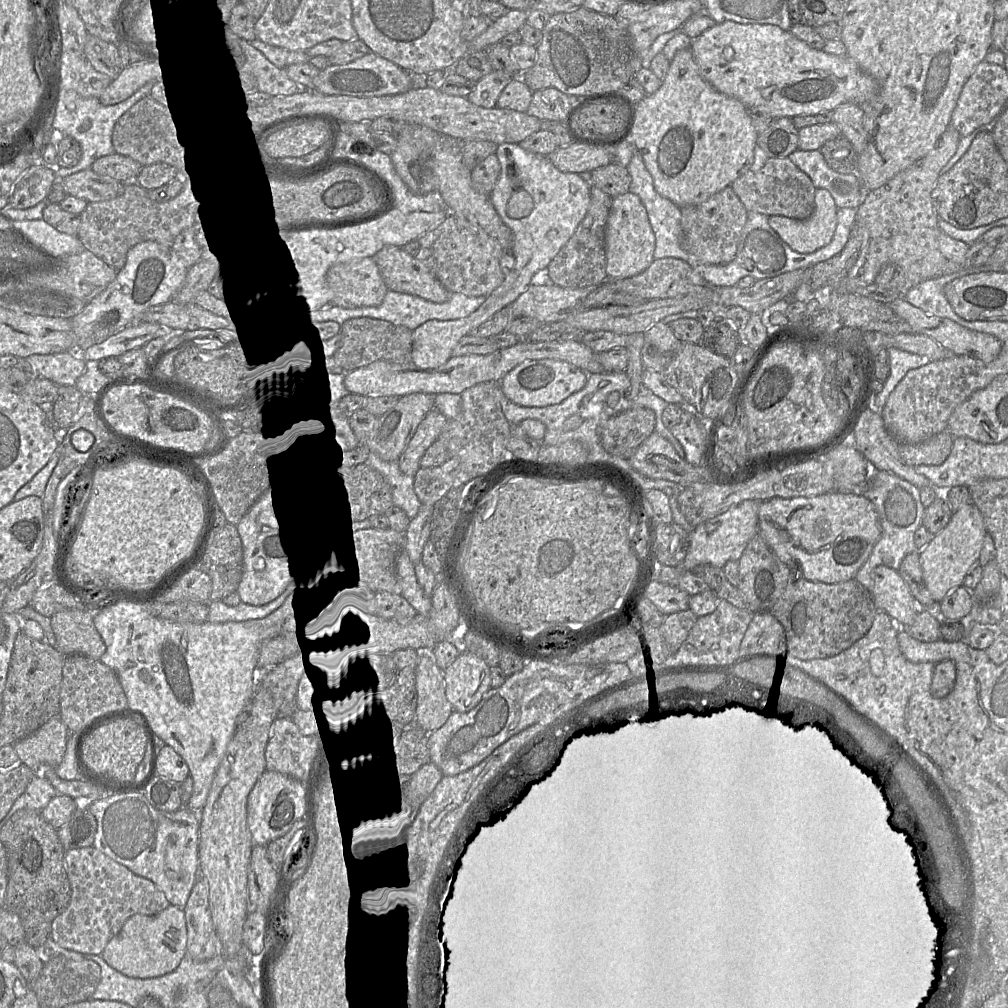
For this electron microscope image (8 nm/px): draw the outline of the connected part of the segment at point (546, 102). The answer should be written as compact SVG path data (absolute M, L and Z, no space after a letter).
M547 88L533 92L527 113L540 121L563 122L568 118L573 108L568 95L556 88Z

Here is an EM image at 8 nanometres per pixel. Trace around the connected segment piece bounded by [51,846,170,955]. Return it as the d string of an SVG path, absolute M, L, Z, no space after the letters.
M94 846L66 851L65 869L71 885L71 901L68 908L51 923L52 940L65 949L101 955L109 941L120 932L131 916L135 914L152 916L170 905L165 894L151 880L134 874Z

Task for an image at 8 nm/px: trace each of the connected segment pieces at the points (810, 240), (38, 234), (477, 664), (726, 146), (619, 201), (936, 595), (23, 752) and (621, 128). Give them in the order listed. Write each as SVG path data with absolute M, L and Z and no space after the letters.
M816 188L815 208L804 220L771 215L771 228L796 252L812 253L828 245L837 226L838 207L827 189Z
M44 219L11 220L10 225L19 229L32 243L41 247L55 259L78 254L85 250L77 236L59 232Z
M463 651L443 670L445 694L453 711L468 712L492 687L490 667L475 654Z
M690 48L678 51L659 89L633 105L629 140L638 150L653 178L656 191L678 207L706 201L750 170L758 133L749 116L749 109L738 99L723 94L700 74Z
M628 191L613 198L605 227L608 279L625 279L642 273L654 261L654 249L655 235L639 196Z
M969 502L954 511L945 528L919 551L924 582L936 605L952 590L962 586L968 571L978 563L986 534L980 511Z
M60 716L51 718L31 735L13 744L21 763L33 771L41 766L56 769L63 760L69 730Z
M619 99L589 102L575 111L571 127L578 137L594 142L611 142L628 128L629 107Z

